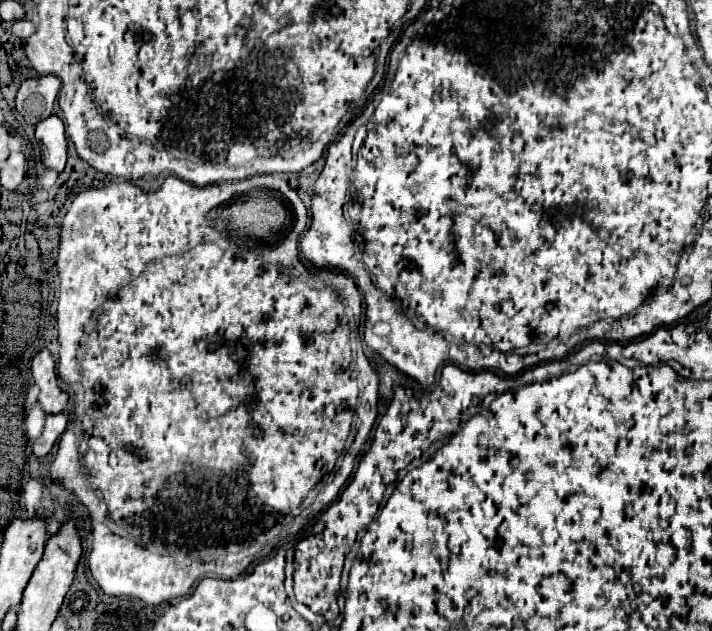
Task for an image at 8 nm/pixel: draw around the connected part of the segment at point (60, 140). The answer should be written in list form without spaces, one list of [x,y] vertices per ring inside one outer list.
[[[49,116],[35,128],[35,138],[41,150],[41,162],[53,172],[63,172],[67,162],[67,136],[65,124],[59,116]]]

